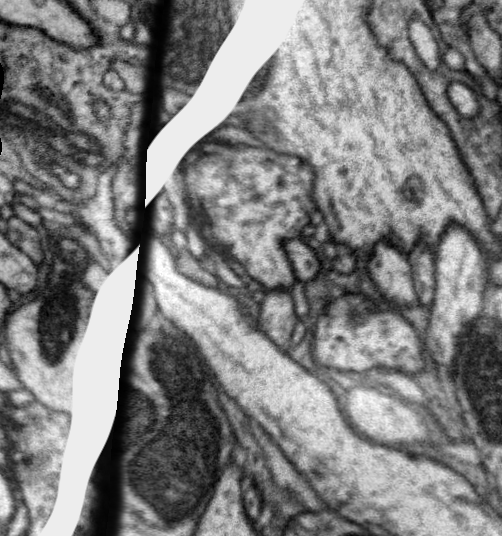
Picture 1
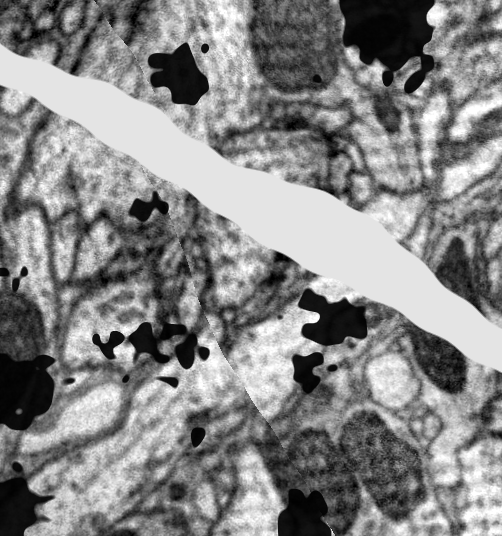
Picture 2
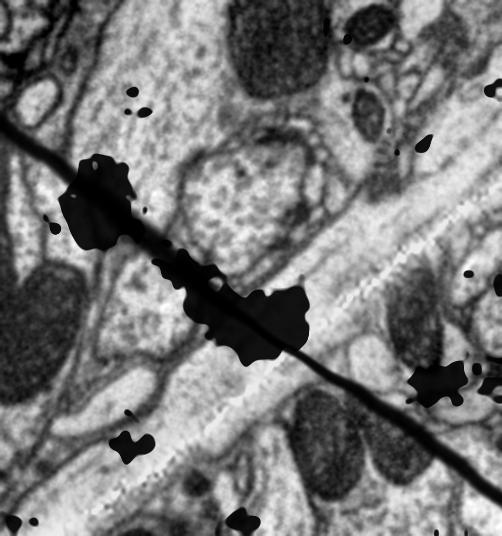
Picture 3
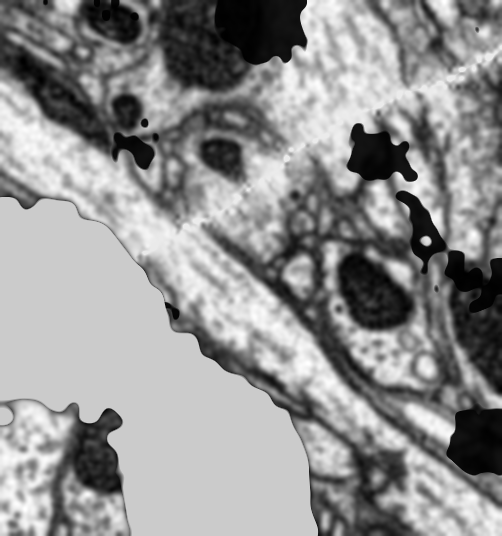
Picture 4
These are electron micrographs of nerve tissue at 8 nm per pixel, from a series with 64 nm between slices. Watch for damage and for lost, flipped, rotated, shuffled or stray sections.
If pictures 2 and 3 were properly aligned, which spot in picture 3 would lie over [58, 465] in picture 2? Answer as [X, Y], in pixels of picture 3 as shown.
[94, 447]

